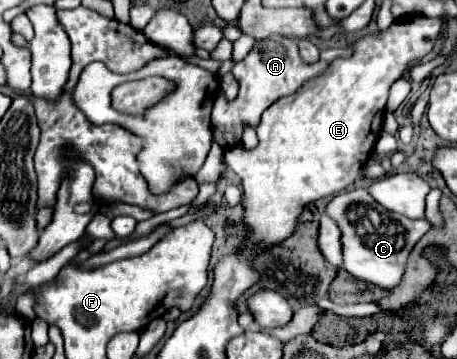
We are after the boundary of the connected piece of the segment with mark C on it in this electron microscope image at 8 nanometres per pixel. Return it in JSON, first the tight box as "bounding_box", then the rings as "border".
{"bounding_box":[326,188,430,288],"border":[[[354,188],[336,194],[328,202],[326,214],[338,224],[342,234],[342,268],[354,278],[376,284],[380,288],[392,288],[396,286],[396,282],[400,282],[408,252],[430,228],[430,222],[426,218],[408,220],[406,216],[380,208],[380,204],[368,194],[366,188]]]}

